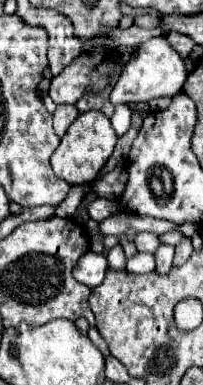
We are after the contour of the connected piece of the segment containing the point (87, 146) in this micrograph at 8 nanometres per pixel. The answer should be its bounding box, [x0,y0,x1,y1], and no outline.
[52,111,118,185]

